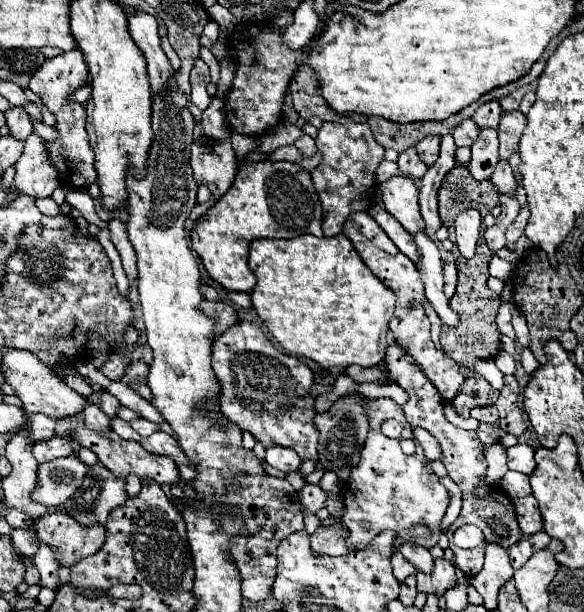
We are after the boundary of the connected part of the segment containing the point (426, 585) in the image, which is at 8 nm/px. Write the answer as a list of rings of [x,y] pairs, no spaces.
[[[436,559],[432,573],[424,575],[422,571],[416,571],[416,579],[418,579],[418,591],[444,595],[444,591],[450,589],[452,583],[456,581],[454,565],[448,559]]]

